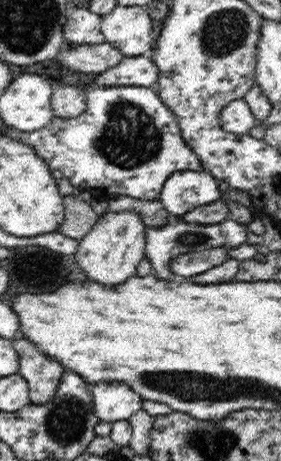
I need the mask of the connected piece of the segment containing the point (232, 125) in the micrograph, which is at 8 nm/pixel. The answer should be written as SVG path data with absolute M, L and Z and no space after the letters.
M245 99L232 100L221 109L219 125L221 129L239 136L248 136L249 130L255 128L257 122Z

